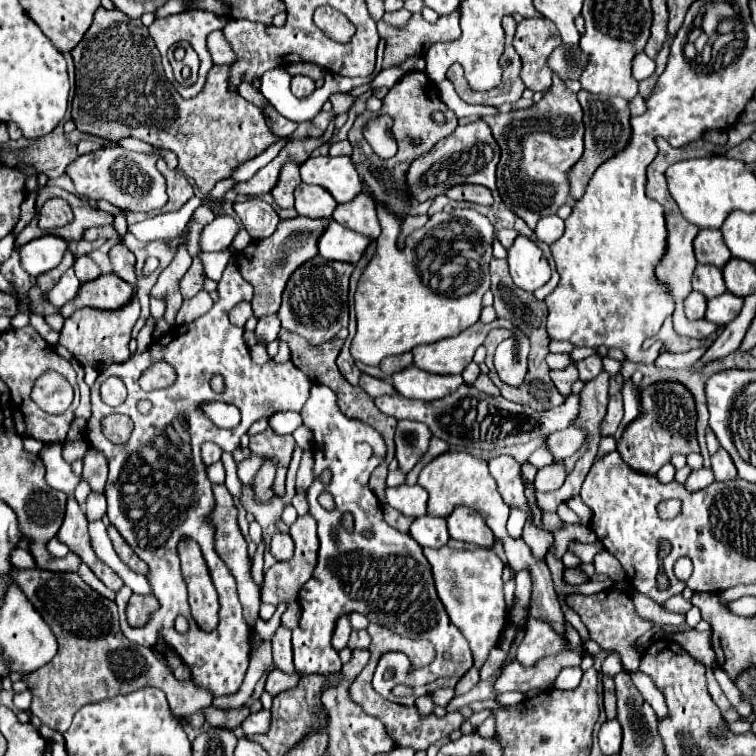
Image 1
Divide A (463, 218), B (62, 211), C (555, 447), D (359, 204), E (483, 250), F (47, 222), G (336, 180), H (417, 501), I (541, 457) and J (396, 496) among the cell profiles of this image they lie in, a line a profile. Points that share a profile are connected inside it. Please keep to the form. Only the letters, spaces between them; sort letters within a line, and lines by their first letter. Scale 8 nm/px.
A E
B F
C
D
G
H J
I

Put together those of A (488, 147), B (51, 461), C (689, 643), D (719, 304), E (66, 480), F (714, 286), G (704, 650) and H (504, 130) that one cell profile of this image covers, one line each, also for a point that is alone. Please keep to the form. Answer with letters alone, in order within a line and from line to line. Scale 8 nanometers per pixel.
A
B E
C G
D
F
H

